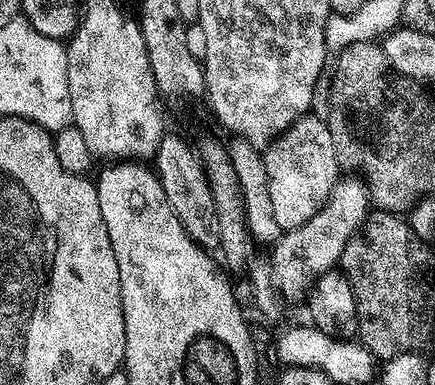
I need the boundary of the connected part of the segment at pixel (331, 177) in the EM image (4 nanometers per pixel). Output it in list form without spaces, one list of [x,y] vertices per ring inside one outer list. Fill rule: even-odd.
[[[313,116],[299,118],[263,153],[271,187],[271,203],[275,207],[275,223],[279,223],[283,231],[306,224],[320,211],[339,178],[335,143],[329,126],[322,118],[320,121]]]

